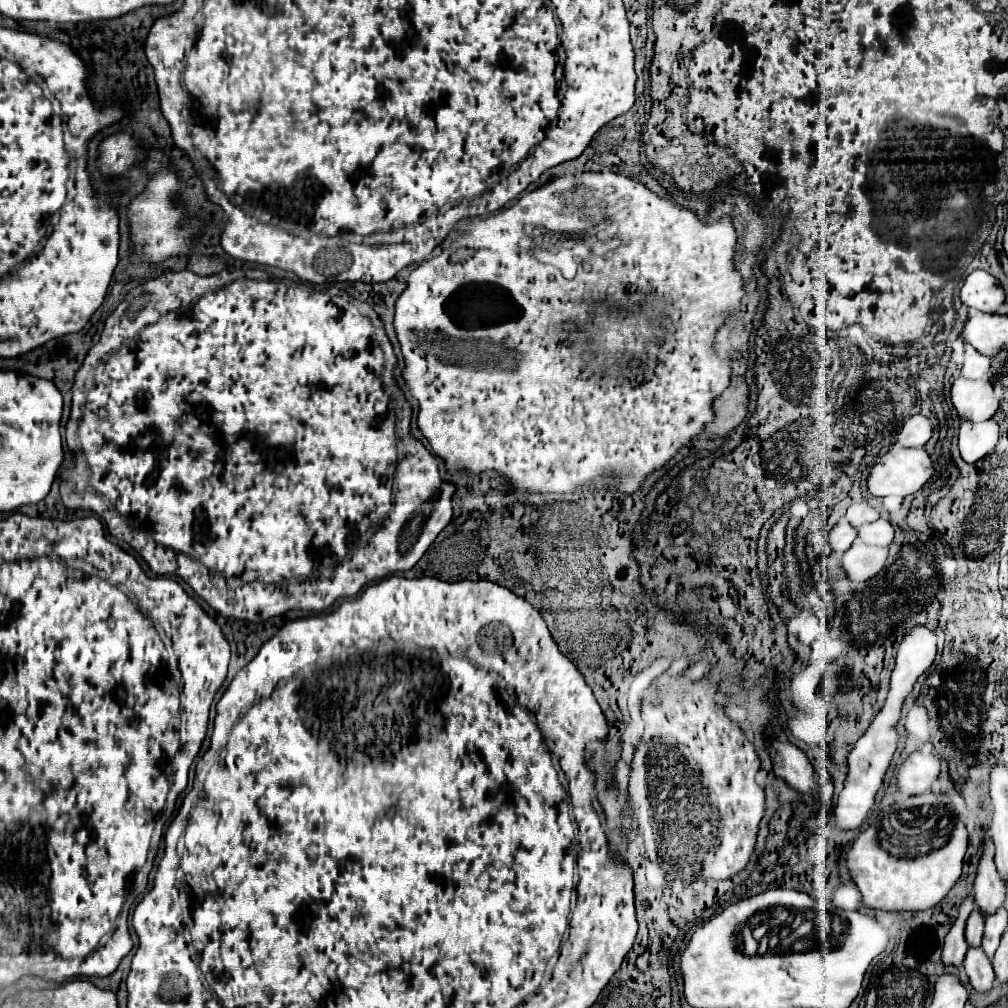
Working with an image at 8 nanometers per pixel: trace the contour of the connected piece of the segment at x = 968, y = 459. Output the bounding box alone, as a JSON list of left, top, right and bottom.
[959,419,999,463]

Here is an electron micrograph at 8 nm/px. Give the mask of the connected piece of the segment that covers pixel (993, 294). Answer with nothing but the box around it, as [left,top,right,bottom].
[959,269,1005,313]

